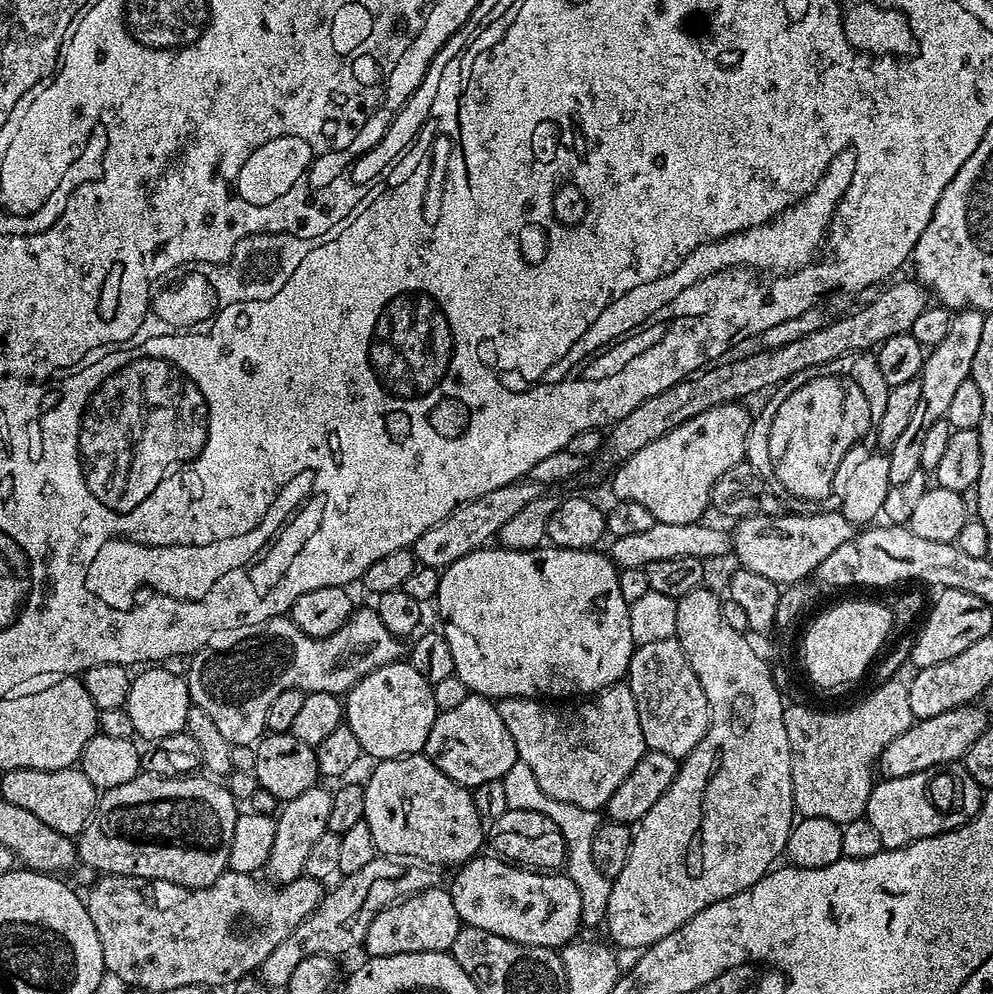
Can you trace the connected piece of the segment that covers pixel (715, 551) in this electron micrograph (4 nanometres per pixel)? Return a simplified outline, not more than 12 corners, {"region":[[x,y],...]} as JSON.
{"region":[[657,522],[617,536],[617,569],[666,558],[711,562],[733,551],[732,537],[705,522]]}

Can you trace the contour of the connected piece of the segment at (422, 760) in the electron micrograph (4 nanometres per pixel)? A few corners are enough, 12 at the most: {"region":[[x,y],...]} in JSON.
{"region":[[427,756],[381,760],[379,855],[459,866],[485,847],[471,791]]}

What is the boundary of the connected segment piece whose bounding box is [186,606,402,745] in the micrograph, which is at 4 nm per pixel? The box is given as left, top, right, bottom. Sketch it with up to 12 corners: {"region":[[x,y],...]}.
{"region":[[375,607],[329,636],[291,618],[215,632],[188,699],[255,745],[282,690],[347,693],[401,659]]}

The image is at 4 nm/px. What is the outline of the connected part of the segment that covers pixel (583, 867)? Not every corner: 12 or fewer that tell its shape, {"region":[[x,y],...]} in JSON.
{"region":[[530,766],[506,772],[508,809],[545,814],[582,898],[581,923],[607,917],[612,880],[593,862],[599,811],[552,800]]}

